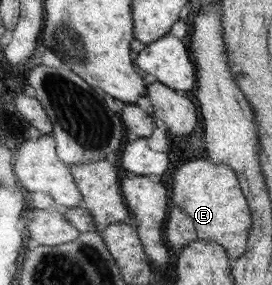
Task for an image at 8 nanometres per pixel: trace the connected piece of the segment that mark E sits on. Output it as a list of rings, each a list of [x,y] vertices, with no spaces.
[[[204,157],[186,161],[174,173],[174,187],[169,196],[170,207],[164,228],[164,239],[174,254],[196,238],[209,239],[221,245],[233,261],[246,251],[249,229],[252,227],[252,212],[249,209],[249,201],[243,194],[243,188],[240,187],[239,179],[230,167],[223,163],[216,165]]]

